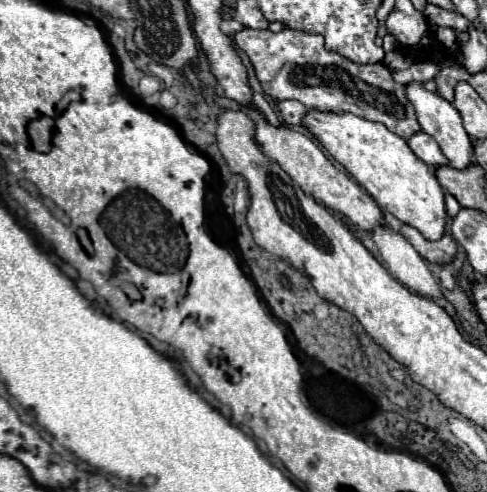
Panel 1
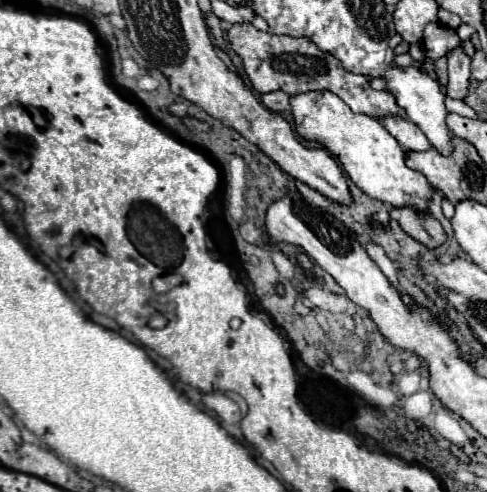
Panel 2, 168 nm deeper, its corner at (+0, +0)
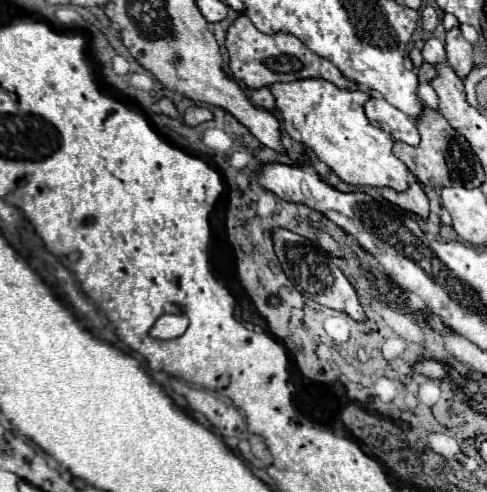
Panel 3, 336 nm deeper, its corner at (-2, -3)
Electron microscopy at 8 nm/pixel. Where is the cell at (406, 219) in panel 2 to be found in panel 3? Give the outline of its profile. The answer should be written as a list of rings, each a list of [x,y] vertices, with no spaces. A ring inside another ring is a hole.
[[[411,181],[409,189],[403,191],[403,193],[397,193],[393,189],[381,189],[381,195],[389,203],[397,205],[403,211],[415,213],[423,221],[429,217],[429,199],[427,199],[427,195],[423,193],[423,189],[421,189],[421,185],[417,181]]]

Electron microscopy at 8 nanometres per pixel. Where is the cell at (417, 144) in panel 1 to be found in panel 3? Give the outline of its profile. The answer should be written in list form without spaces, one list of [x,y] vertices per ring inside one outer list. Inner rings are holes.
[[[373,97],[365,103],[365,115],[369,117],[371,125],[389,133],[395,141],[403,141],[409,145],[419,145],[419,131],[415,121],[387,103],[383,97]]]

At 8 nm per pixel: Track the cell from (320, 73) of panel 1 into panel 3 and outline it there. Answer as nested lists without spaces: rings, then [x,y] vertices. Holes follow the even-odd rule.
[[[241,13],[227,29],[227,51],[231,59],[233,77],[245,83],[249,89],[261,89],[273,83],[289,83],[289,81],[301,81],[301,79],[325,79],[339,89],[357,91],[355,81],[347,79],[331,61],[307,49],[305,43],[301,43],[297,37],[287,33],[263,35],[261,31],[257,31],[257,27],[251,23],[251,19],[245,13]]]

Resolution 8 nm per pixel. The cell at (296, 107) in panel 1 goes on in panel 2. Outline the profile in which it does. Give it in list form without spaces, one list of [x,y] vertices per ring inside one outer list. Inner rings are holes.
[[[275,90],[275,92],[267,92],[267,94],[261,94],[261,102],[273,110],[273,112],[289,112],[291,106],[289,106],[289,94],[281,92],[281,90]]]

